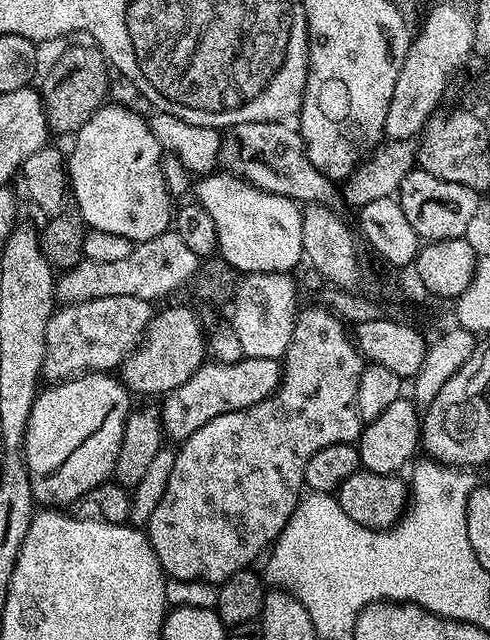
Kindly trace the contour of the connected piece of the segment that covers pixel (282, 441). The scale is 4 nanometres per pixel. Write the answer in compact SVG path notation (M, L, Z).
M321 307L303 308L299 312L298 317L294 320L292 339L288 343L286 356L282 361L282 384L271 393L268 399L264 399L252 407L216 415L216 419L204 423L204 427L200 427L200 431L193 433L187 441L181 442L180 448L175 452L174 466L172 467L172 476L168 479L168 487L164 487L164 496L161 497L160 504L156 506L156 511L152 511L152 519L148 526L150 542L160 559L162 571L167 578L174 580L175 577L178 581L203 581L206 585L217 587L232 575L239 573L240 570L250 569L253 561L257 559L258 553L265 554L273 546L281 535L282 528L288 523L292 511L298 506L300 494L304 489L304 467L308 467L308 459L312 459L312 455L316 455L316 451L324 451L324 447L348 445L357 442L361 437L364 422L358 413L356 391L360 387L360 375L363 368L364 358L348 332L347 322L332 315L332 311Z

